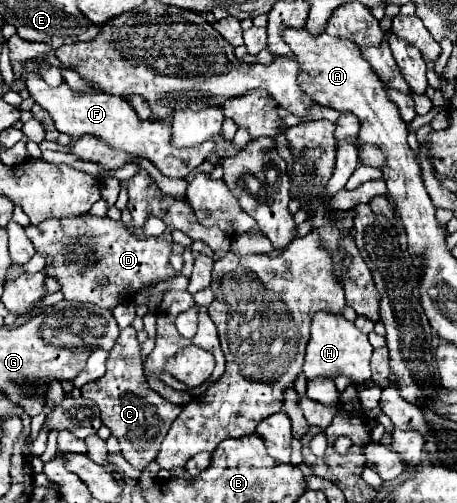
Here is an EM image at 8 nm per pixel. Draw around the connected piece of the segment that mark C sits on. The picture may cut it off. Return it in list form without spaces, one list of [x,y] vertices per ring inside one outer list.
[[[133,327],[120,330],[115,347],[109,351],[107,373],[101,379],[83,385],[81,395],[99,407],[103,425],[109,427],[121,443],[121,455],[137,469],[143,469],[155,459],[171,423],[181,413],[181,405],[163,399],[149,387],[143,375],[143,357],[137,331]]]

